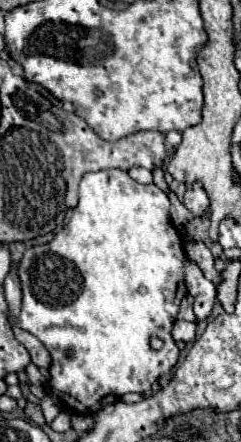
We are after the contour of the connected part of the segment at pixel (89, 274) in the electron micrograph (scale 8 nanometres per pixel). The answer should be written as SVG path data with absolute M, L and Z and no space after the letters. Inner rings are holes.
M100 170L100 172L88 172L84 174L80 188L78 188L80 200L78 206L72 210L72 216L68 224L54 236L52 242L34 246L24 252L24 258L18 266L18 274L22 280L22 310L18 316L18 324L22 330L34 334L50 352L52 356L52 366L50 366L50 382L48 382L48 394L56 396L60 404L74 412L74 414L96 414L100 408L106 404L114 404L120 400L126 392L148 392L152 388L152 382L156 382L162 374L168 374L172 366L178 360L178 346L172 338L172 324L176 322L176 314L180 310L180 300L186 296L186 284L184 284L184 262L186 262L186 252L184 252L184 242L180 232L174 228L170 222L170 200L168 196L156 186L156 184L140 184L128 176L124 170ZM158 336L164 346L162 352L150 348L150 338Z

